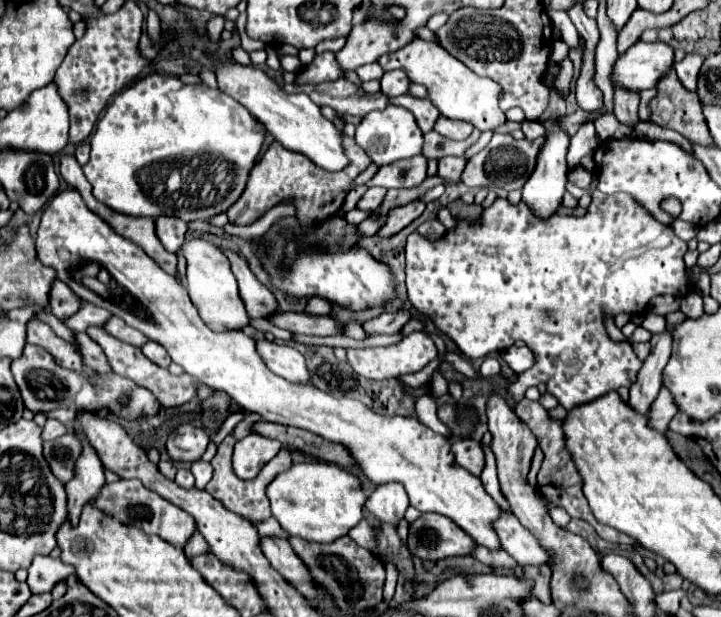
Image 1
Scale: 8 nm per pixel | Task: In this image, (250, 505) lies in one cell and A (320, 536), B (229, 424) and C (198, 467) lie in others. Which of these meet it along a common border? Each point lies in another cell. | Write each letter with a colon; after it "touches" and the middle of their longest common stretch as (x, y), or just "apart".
A: touches (270, 482)
B: touches (223, 439)
C: touches (212, 475)

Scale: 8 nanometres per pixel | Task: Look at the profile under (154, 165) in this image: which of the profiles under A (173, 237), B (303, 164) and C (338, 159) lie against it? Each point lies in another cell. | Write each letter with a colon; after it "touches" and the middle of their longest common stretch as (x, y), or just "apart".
A: touches (172, 215)
B: touches (245, 185)
C: touches (243, 106)

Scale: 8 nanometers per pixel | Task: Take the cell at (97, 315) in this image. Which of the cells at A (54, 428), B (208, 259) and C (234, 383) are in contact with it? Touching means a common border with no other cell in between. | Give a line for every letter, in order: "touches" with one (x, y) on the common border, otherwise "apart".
A: apart
B: apart
C: touches (98, 306)

